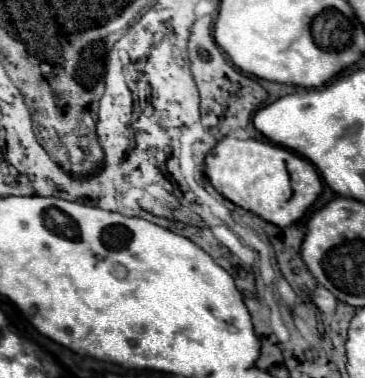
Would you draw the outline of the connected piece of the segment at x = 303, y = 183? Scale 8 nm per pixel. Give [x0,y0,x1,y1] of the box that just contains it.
[206,139,322,227]

